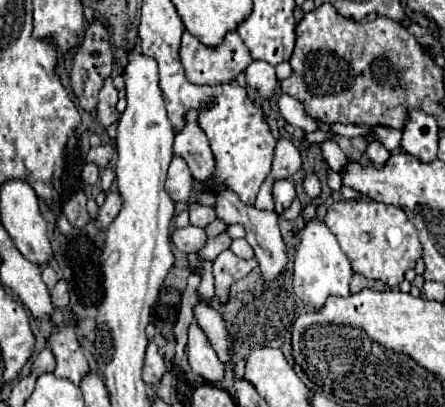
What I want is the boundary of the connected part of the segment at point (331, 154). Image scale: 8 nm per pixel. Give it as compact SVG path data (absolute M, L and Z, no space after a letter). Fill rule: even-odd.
M324 141L321 145L321 151L323 157L333 171L339 173L345 168L347 157L334 141Z

